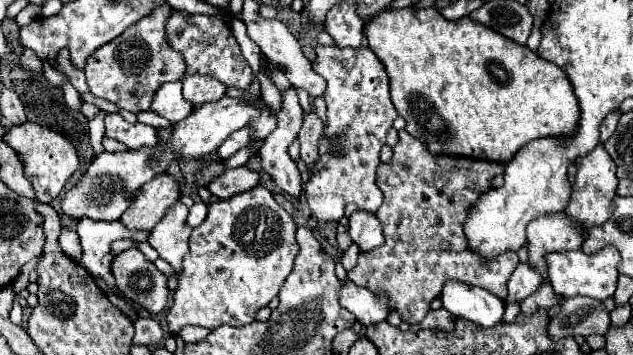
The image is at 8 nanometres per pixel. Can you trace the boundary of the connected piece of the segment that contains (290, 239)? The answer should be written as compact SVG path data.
M263 186L237 194L229 200L211 202L205 222L193 228L193 234L189 238L191 252L183 258L183 274L175 290L173 306L167 314L169 330L177 334L179 328L185 328L189 324L201 324L205 328L219 328L223 324L229 326L251 324L257 312L279 294L285 278L293 270L293 262L299 254L295 232L297 232L295 220L283 210L283 206L275 202L273 194Z

